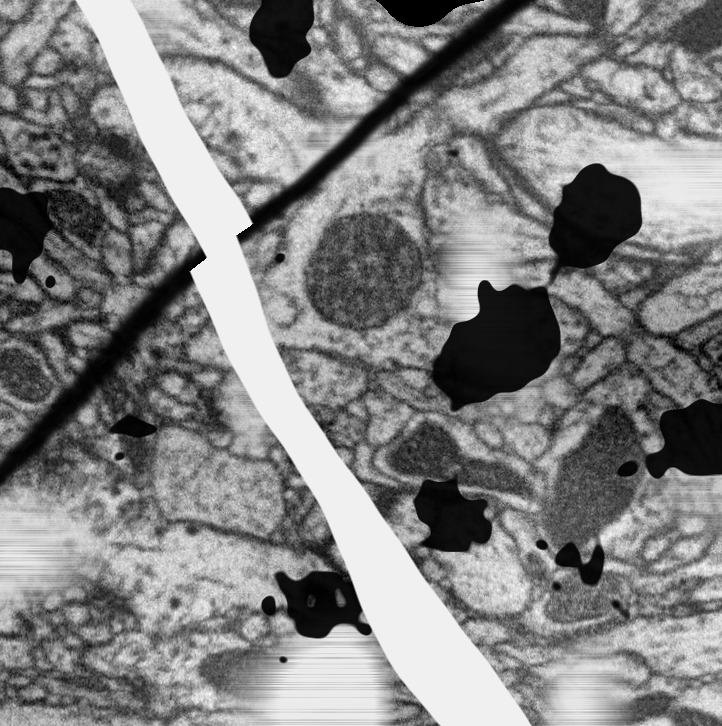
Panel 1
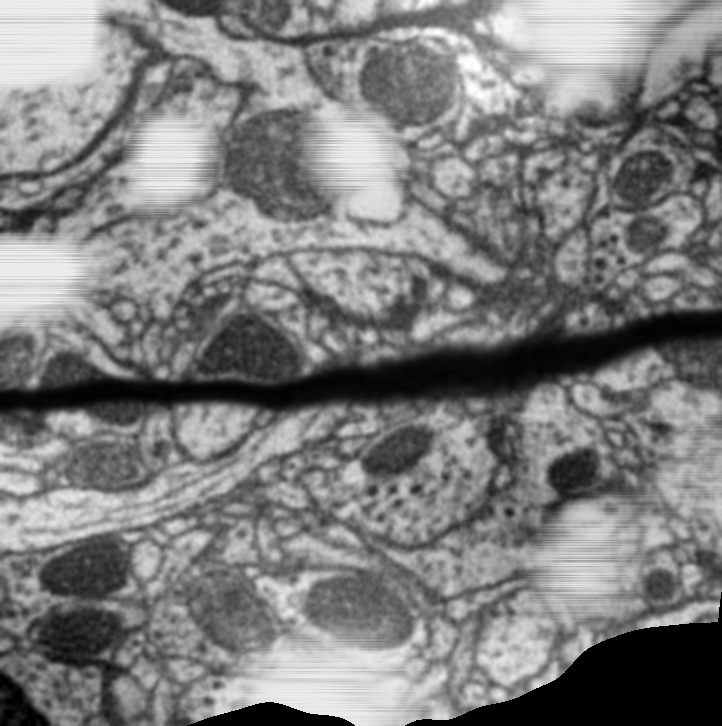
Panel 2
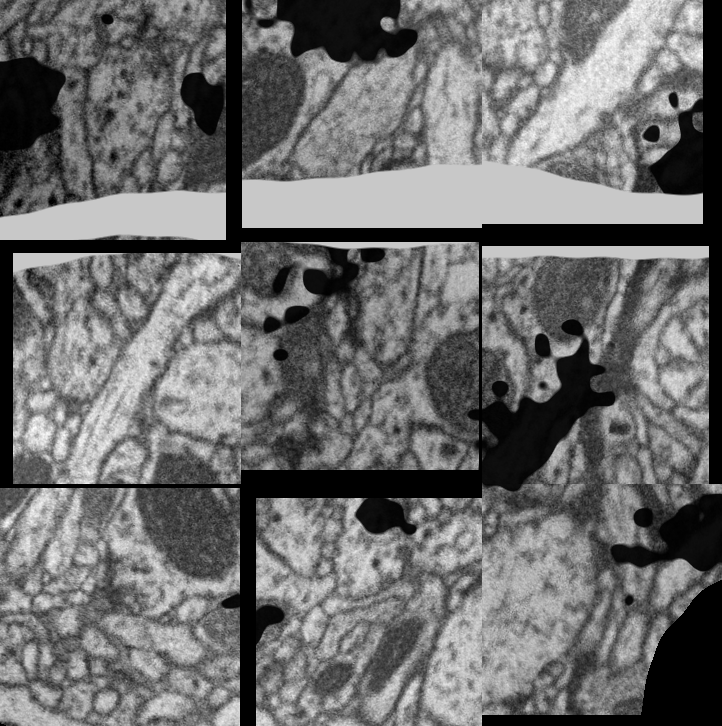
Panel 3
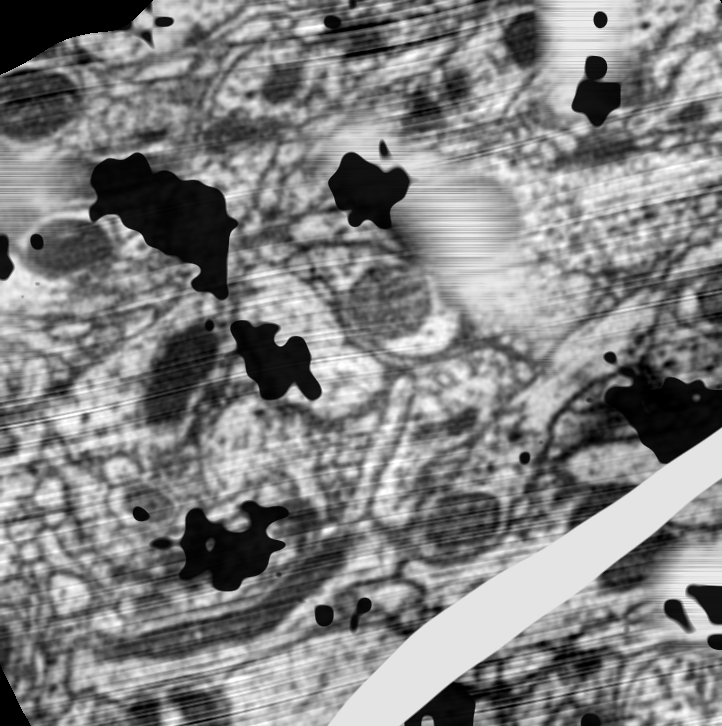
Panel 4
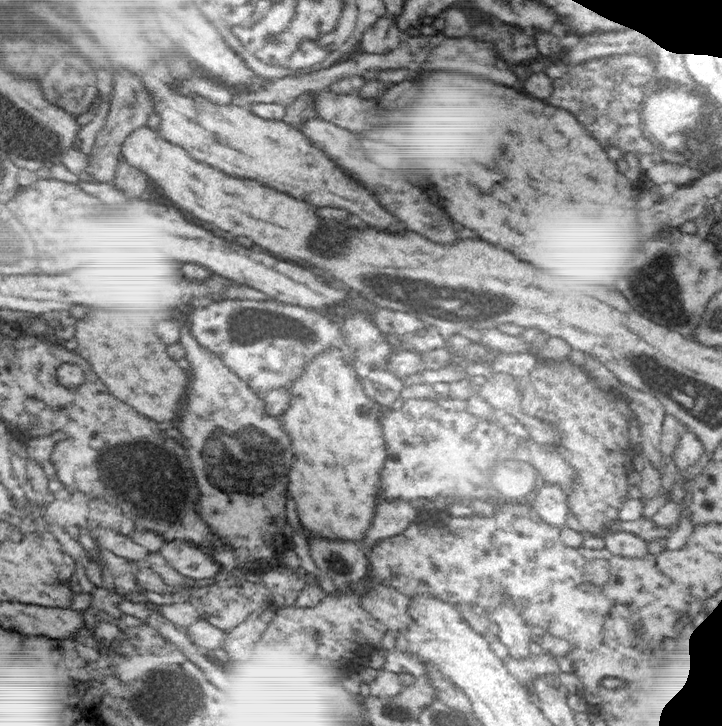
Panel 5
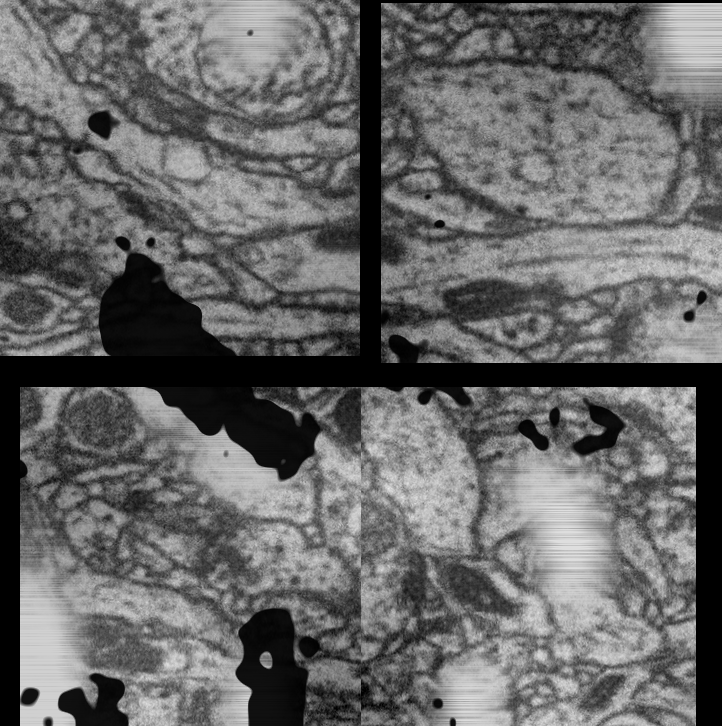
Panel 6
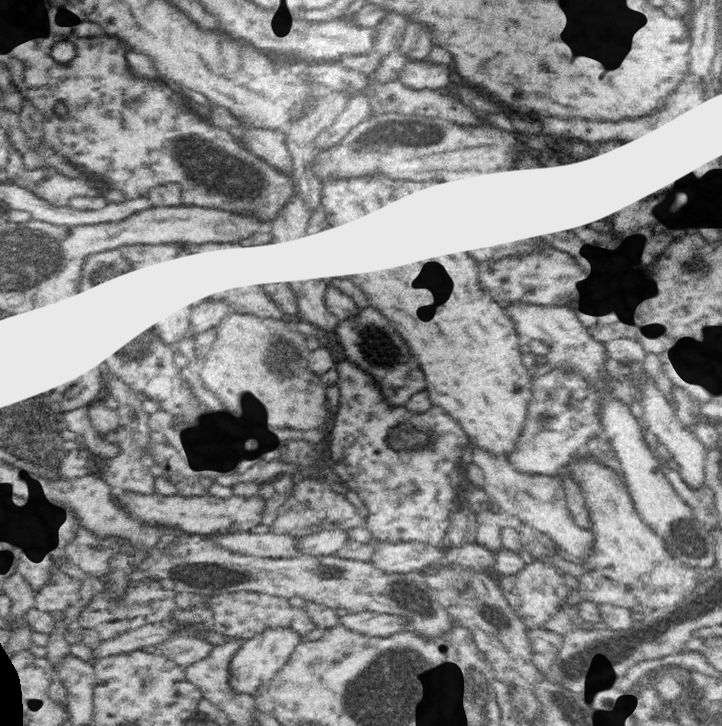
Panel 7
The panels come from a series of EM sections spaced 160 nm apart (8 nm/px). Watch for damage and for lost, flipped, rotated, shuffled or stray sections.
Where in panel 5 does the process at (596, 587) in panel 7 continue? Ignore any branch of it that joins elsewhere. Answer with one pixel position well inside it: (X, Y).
(438, 634)

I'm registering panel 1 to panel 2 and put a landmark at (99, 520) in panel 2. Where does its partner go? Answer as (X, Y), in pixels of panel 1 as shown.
(605, 650)

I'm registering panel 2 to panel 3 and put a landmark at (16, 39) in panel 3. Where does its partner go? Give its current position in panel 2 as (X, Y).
(450, 629)

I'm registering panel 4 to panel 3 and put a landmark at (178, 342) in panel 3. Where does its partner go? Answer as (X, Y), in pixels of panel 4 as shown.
(285, 254)

